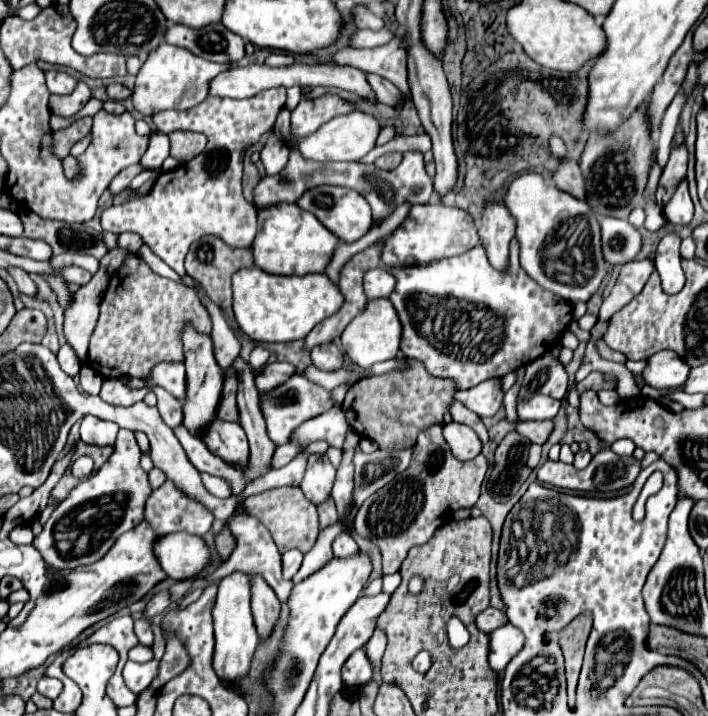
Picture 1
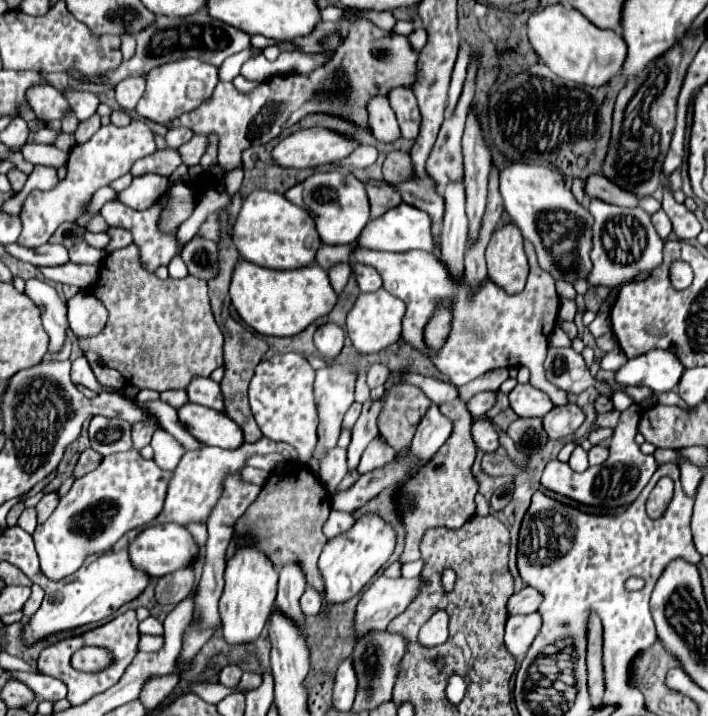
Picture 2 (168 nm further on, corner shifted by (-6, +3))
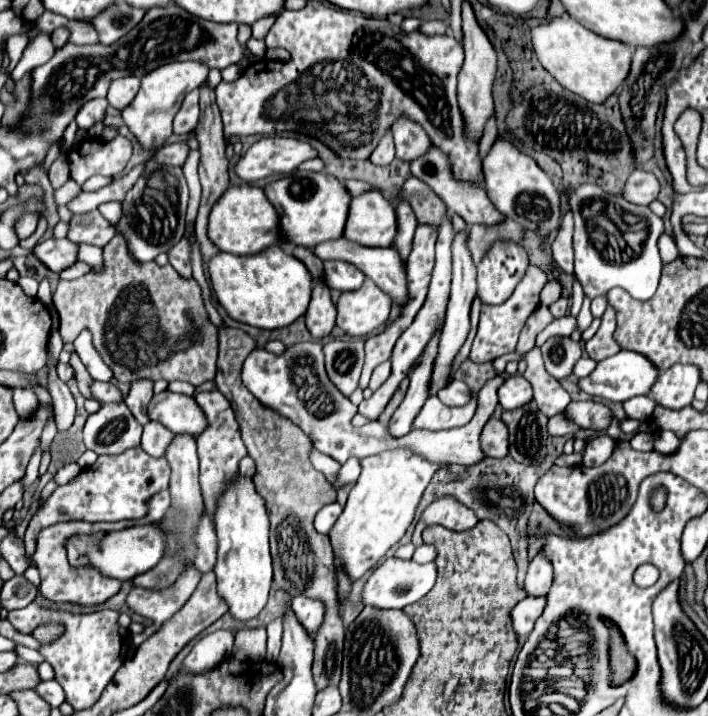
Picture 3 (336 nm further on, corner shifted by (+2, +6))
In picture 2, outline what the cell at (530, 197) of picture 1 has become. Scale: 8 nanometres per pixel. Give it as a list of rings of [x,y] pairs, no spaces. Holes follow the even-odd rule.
[[[512,163],[500,173],[500,195],[504,199],[504,209],[510,221],[518,225],[524,239],[532,241],[538,265],[550,273],[556,281],[564,279],[576,283],[578,279],[588,279],[592,271],[592,215],[576,201],[572,191],[566,187],[564,177],[544,165],[524,165]]]

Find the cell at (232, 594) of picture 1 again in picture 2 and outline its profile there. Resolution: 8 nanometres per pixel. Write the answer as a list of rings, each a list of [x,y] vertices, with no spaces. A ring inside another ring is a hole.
[[[244,539],[238,541],[240,547],[236,555],[226,563],[226,585],[224,593],[220,597],[220,617],[222,617],[222,631],[224,639],[228,645],[244,645],[244,643],[254,643],[270,615],[270,609],[276,599],[276,583],[278,583],[278,573],[268,561],[268,557],[254,549],[254,547],[244,547]]]

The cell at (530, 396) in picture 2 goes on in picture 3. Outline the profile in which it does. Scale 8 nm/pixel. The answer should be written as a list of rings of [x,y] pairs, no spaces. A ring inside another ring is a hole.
[[[516,374],[504,380],[504,384],[498,388],[498,398],[500,398],[500,406],[510,410],[528,404],[528,400],[532,400],[534,394],[530,382],[524,376]]]

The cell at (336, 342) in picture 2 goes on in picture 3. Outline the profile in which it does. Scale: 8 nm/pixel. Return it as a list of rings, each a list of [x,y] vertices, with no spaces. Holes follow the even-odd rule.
[[[318,282],[312,288],[312,300],[304,314],[306,328],[314,338],[328,336],[336,324],[336,308],[330,300],[330,288],[324,282]]]

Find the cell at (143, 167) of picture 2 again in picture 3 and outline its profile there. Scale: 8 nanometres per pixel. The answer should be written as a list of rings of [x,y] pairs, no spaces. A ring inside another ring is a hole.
[[[174,142],[174,144],[166,144],[164,148],[160,148],[160,152],[156,152],[156,160],[160,160],[160,164],[170,164],[170,166],[182,166],[188,158],[188,144],[186,142]]]

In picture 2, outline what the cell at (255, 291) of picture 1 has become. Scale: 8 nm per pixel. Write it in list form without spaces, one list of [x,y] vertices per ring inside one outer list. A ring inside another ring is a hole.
[[[240,261],[232,275],[230,297],[248,327],[260,335],[274,337],[292,337],[302,333],[316,319],[328,315],[338,303],[338,293],[332,289],[328,273],[316,263],[296,271],[274,271],[250,261]]]

